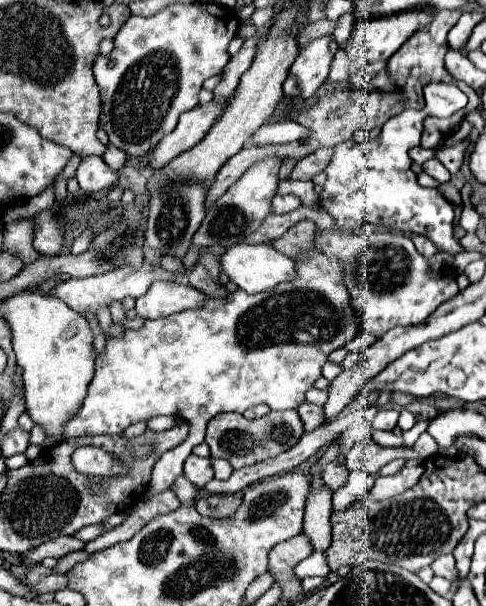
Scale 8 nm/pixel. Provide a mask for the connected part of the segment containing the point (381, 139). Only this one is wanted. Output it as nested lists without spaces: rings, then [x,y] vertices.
[[[406,108],[394,118],[390,118],[382,132],[370,140],[370,144],[358,144],[354,138],[346,140],[344,144],[334,148],[332,160],[328,164],[328,180],[324,182],[324,190],[320,194],[320,204],[326,208],[326,212],[334,218],[334,226],[330,232],[340,232],[340,234],[354,234],[354,228],[360,228],[364,222],[372,226],[388,226],[394,228],[394,232],[402,236],[412,236],[412,234],[422,234],[428,240],[436,244],[440,252],[446,252],[450,256],[460,254],[464,248],[458,244],[454,238],[454,206],[448,202],[438,190],[426,190],[418,186],[416,174],[410,170],[412,158],[408,156],[410,148],[420,146],[420,138],[424,132],[424,114],[414,108]]]

